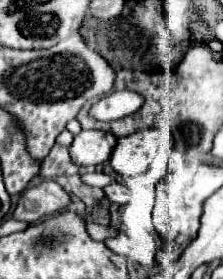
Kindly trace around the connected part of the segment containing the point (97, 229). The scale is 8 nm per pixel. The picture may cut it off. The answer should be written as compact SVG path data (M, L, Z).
M89 223L87 225L87 231L93 239L99 239L99 241L107 241L109 237L113 237L118 233L118 230L110 226L105 227L105 225L97 225L97 223Z

